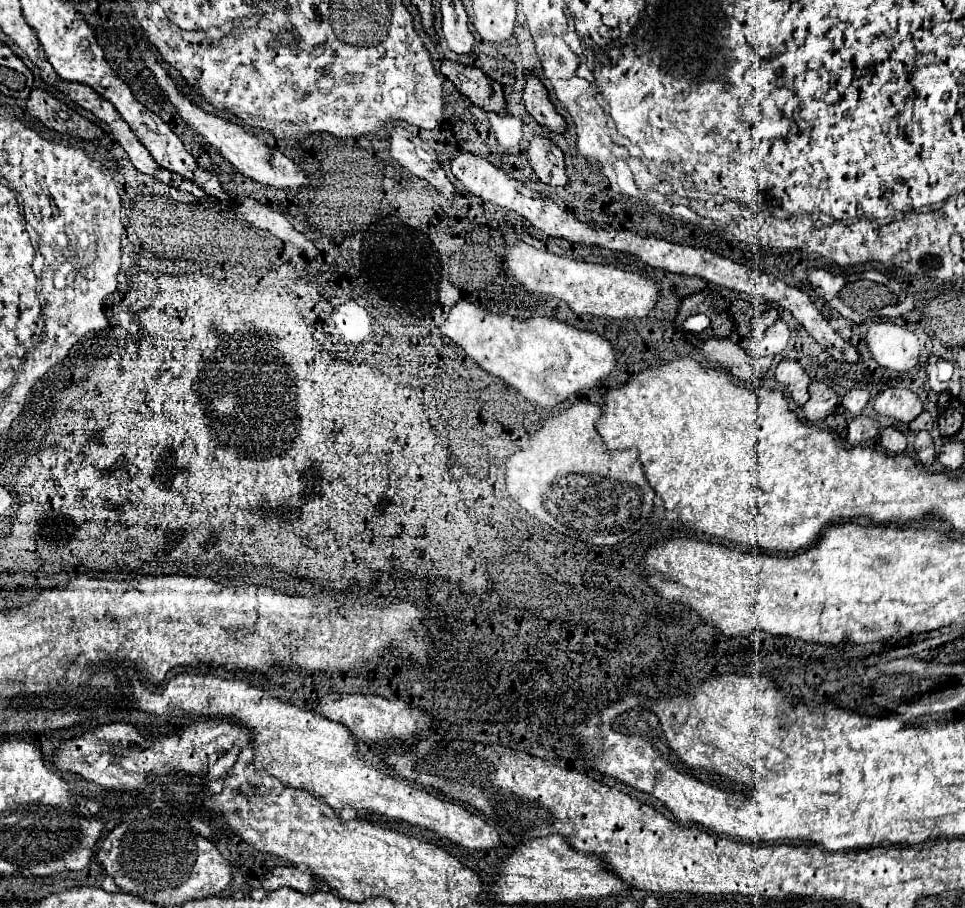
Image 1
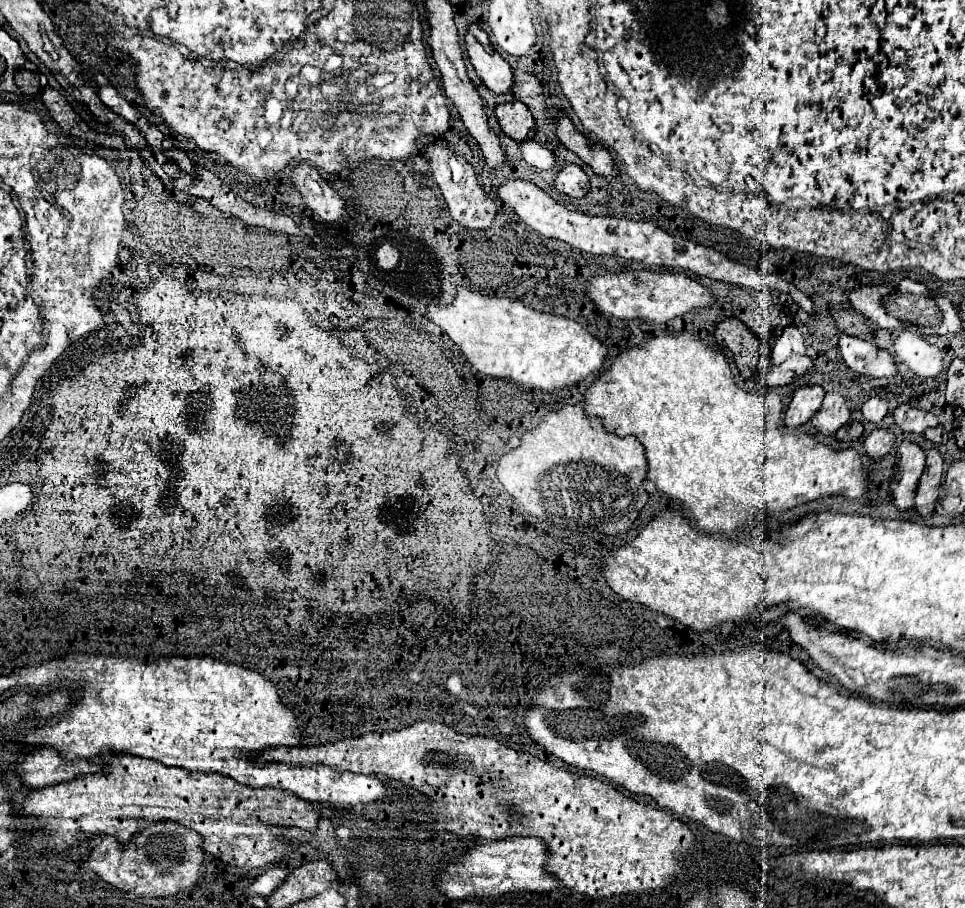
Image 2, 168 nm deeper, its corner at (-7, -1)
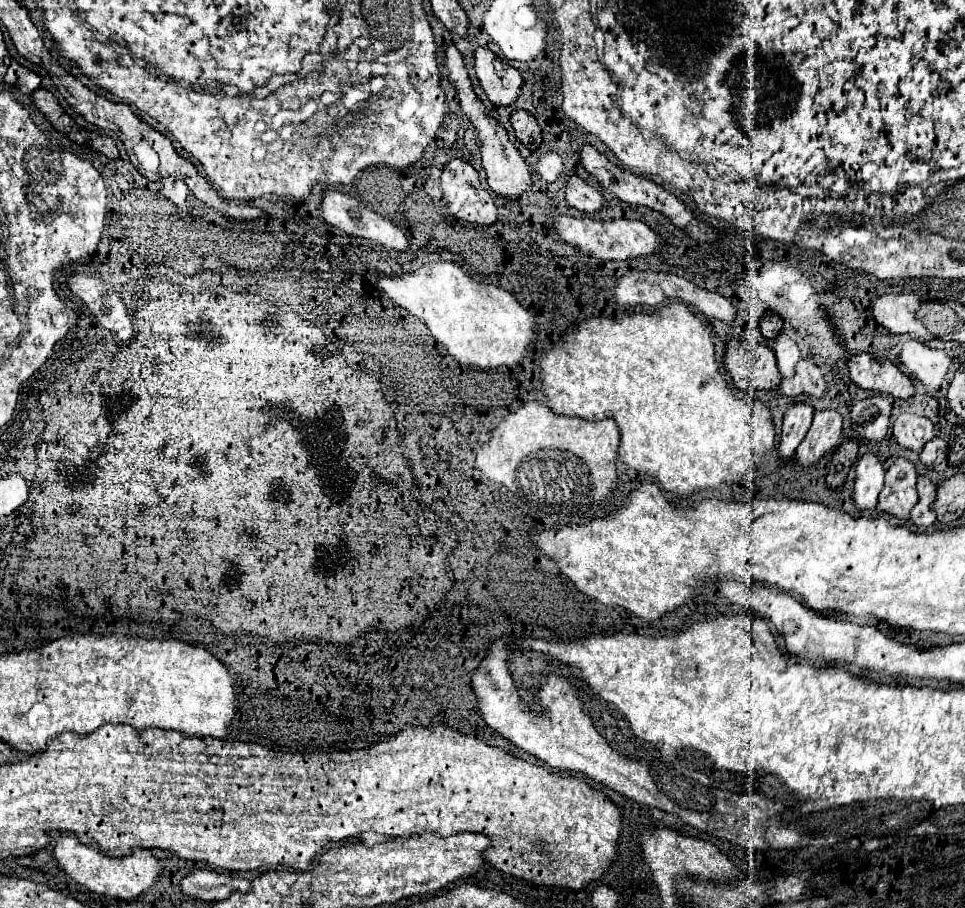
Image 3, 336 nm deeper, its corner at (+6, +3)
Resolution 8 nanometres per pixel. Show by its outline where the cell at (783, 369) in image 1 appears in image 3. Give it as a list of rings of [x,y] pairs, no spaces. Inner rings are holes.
[[[797,403],[787,409],[787,413],[783,417],[783,433],[781,433],[781,441],[779,441],[779,453],[777,453],[781,461],[795,457],[795,449],[805,439],[809,427],[811,427],[813,413],[815,413],[813,407],[805,405],[805,403]]]

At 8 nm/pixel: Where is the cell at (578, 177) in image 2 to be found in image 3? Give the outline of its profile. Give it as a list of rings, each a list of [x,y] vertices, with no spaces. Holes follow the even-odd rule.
[[[573,175],[567,179],[567,189],[565,189],[565,195],[567,195],[567,203],[587,215],[595,213],[595,211],[601,211],[607,207],[607,201],[605,197],[595,189],[591,187],[589,183],[585,183],[581,177]]]

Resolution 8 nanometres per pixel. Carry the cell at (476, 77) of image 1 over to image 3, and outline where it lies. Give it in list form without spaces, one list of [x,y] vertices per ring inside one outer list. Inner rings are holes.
[[[517,109],[513,115],[511,115],[511,123],[513,123],[513,129],[517,133],[517,139],[531,151],[539,149],[541,143],[543,143],[543,135],[541,135],[541,127],[537,125],[537,119],[533,115],[529,115],[527,111],[521,111]]]

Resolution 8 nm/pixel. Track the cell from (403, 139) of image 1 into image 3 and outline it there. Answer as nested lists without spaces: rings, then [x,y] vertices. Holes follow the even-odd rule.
[[[453,159],[445,165],[441,175],[441,185],[445,199],[449,201],[451,215],[465,217],[469,221],[493,221],[497,219],[497,207],[489,195],[489,191],[483,189],[477,171],[463,163],[461,159]]]

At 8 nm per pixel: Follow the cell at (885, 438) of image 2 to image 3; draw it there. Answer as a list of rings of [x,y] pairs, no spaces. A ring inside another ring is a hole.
[[[875,453],[863,455],[855,463],[855,487],[853,503],[859,511],[871,511],[879,505],[879,493],[883,489],[885,469]]]

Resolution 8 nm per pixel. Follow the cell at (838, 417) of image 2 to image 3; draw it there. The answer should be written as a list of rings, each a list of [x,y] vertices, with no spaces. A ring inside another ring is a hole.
[[[837,411],[815,413],[813,425],[797,449],[797,463],[803,469],[815,467],[825,455],[831,455],[841,439],[843,419]]]

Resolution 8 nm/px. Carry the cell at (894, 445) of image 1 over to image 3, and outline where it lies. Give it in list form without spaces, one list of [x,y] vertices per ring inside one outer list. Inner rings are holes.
[[[899,457],[885,473],[885,487],[879,495],[879,511],[885,511],[897,519],[909,519],[909,511],[917,501],[917,471],[905,459]]]

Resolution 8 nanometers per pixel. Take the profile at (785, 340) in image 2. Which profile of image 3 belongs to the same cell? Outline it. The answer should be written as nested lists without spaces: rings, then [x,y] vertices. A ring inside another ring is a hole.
[[[781,333],[777,339],[775,339],[775,347],[773,347],[773,353],[777,357],[777,367],[781,371],[781,377],[785,379],[791,379],[795,375],[795,365],[799,363],[801,355],[799,355],[799,349],[797,349],[797,343],[793,339],[789,339],[785,333]]]

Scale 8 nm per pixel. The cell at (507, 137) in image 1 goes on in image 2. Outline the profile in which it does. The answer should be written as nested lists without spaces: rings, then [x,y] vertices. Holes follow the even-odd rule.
[[[526,139],[518,143],[520,153],[524,157],[526,163],[538,167],[538,169],[550,169],[556,163],[556,157],[552,151],[548,151],[546,147],[542,147],[536,139]]]

